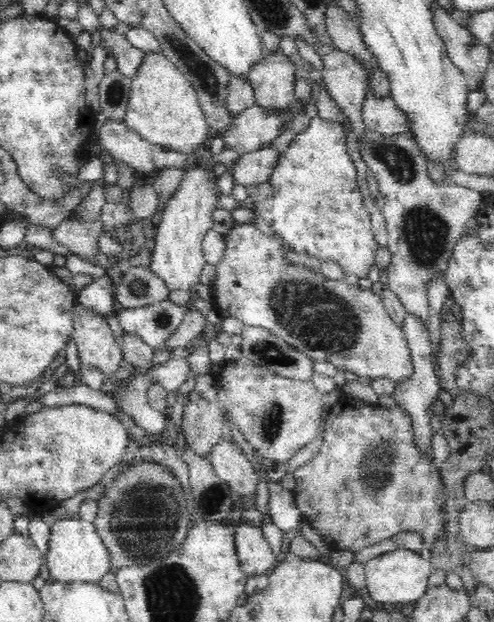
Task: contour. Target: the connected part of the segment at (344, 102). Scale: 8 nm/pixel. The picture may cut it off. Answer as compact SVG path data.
M335 49L322 57L322 81L325 82L331 99L347 115L352 128L359 135L365 131L361 108L368 92L369 73L363 63L349 53Z

